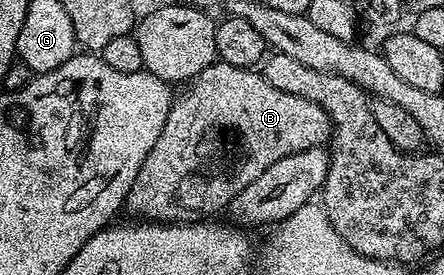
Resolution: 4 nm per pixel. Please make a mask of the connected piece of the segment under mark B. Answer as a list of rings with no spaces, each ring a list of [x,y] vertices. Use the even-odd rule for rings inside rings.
[[[216,62],[205,70],[201,70],[201,74],[190,81],[186,88],[187,93],[180,100],[178,97],[172,103],[169,118],[165,118],[165,130],[161,130],[156,144],[153,145],[153,150],[149,150],[145,162],[141,162],[141,170],[137,170],[137,178],[127,195],[126,211],[131,211],[135,215],[132,217],[138,218],[140,221],[160,224],[194,224],[206,221],[208,218],[214,217],[211,216],[214,212],[219,212],[222,208],[224,211],[230,205],[231,200],[237,198],[237,194],[241,194],[241,190],[245,190],[245,186],[249,186],[249,182],[253,182],[260,174],[265,174],[265,170],[269,170],[269,166],[273,166],[273,162],[281,162],[281,158],[285,158],[289,154],[297,154],[301,150],[324,147],[331,139],[331,119],[329,114],[325,114],[325,110],[321,110],[321,106],[317,106],[317,102],[309,102],[309,98],[301,98],[297,94],[285,94],[285,90],[277,90],[277,86],[269,86],[267,79],[258,71]]]

